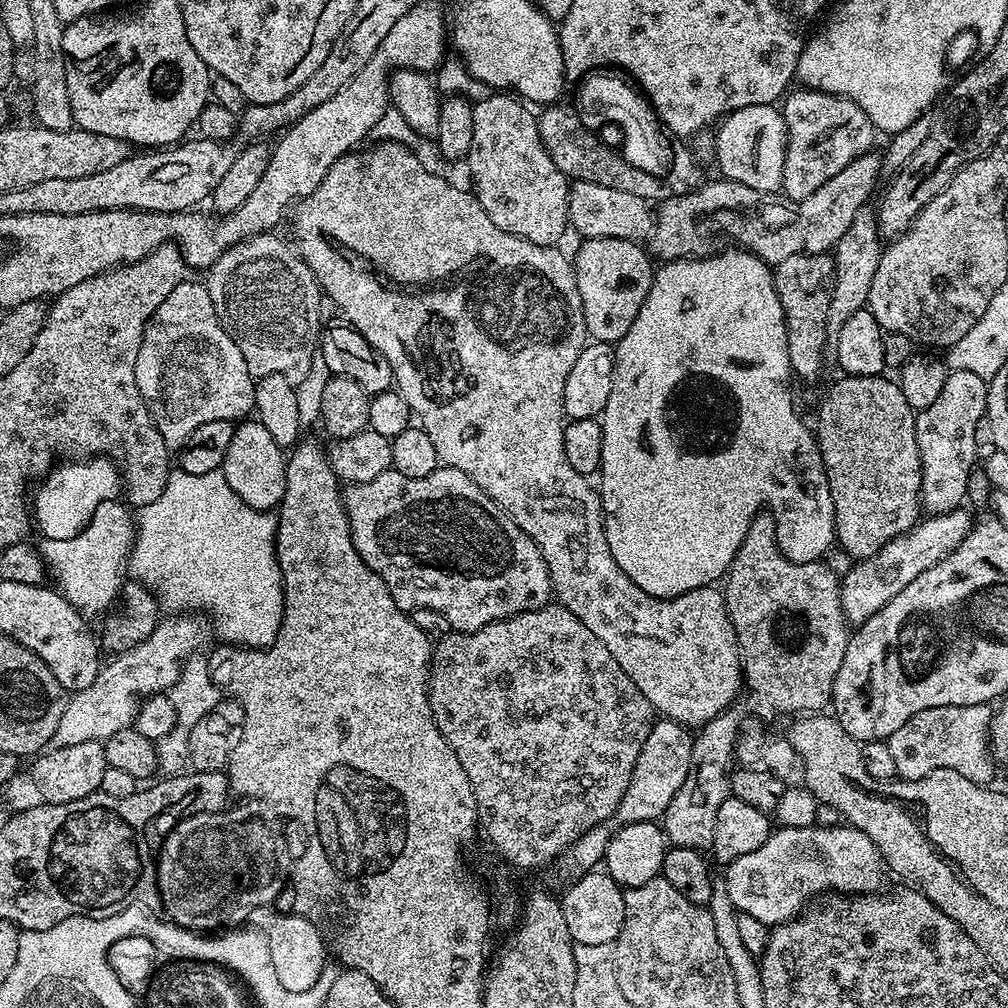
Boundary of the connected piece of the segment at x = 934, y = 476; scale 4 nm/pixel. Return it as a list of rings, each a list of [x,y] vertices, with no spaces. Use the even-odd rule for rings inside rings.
[[[952,370],[947,373],[945,384],[942,386],[941,393],[930,406],[916,412],[916,437],[918,438],[918,454],[920,455],[920,498],[923,507],[929,513],[950,512],[958,508],[958,506],[965,503],[965,496],[967,494],[967,482],[970,479],[970,474],[973,468],[977,467],[978,456],[976,460],[976,431],[982,428],[982,421],[985,419],[988,410],[988,384],[982,378],[978,378],[978,374],[970,374],[970,370]]]

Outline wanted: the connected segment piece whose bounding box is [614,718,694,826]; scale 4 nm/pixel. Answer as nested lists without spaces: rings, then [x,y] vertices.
[[[657,719],[653,723],[650,734],[646,738],[646,746],[642,746],[642,754],[638,754],[638,762],[634,766],[634,774],[630,778],[630,786],[618,806],[614,820],[617,825],[637,824],[638,822],[659,821],[665,810],[670,806],[670,798],[678,794],[678,786],[686,782],[686,774],[692,761],[692,742],[694,736],[684,725],[673,720]]]

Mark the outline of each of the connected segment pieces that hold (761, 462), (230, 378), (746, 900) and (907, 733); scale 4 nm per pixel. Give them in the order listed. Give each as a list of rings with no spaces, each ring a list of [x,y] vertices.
[[[732,246],[729,252],[717,251],[715,254],[709,254],[699,258],[685,258],[683,260],[669,260],[661,263],[655,269],[653,285],[650,286],[649,296],[646,302],[642,302],[642,310],[638,310],[638,318],[634,318],[634,322],[630,322],[630,330],[626,330],[626,334],[621,340],[617,340],[614,349],[615,356],[613,358],[613,384],[610,386],[610,398],[606,401],[606,406],[602,413],[602,425],[604,437],[602,438],[602,456],[601,464],[598,471],[598,495],[600,498],[600,506],[604,513],[604,533],[606,534],[606,542],[610,546],[610,554],[614,554],[614,562],[618,562],[618,566],[626,573],[631,580],[642,590],[646,590],[646,594],[656,597],[657,600],[672,600],[675,596],[686,594],[695,588],[712,586],[717,583],[716,579],[723,577],[727,573],[728,568],[732,565],[732,560],[738,554],[738,550],[742,546],[742,542],[746,538],[746,530],[750,526],[750,522],[755,518],[756,513],[767,506],[773,518],[776,520],[776,545],[782,550],[782,554],[786,558],[790,558],[790,562],[798,562],[799,564],[815,564],[828,552],[828,547],[833,547],[836,539],[836,519],[834,518],[834,498],[830,494],[830,486],[828,485],[828,475],[824,472],[824,459],[820,457],[820,448],[816,444],[816,437],[813,429],[808,428],[800,421],[800,416],[796,413],[796,408],[792,405],[792,392],[788,389],[788,379],[793,379],[792,362],[788,353],[788,331],[786,330],[786,318],[782,310],[782,302],[776,293],[776,282],[774,272],[764,261],[759,260],[753,252],[741,250],[739,247]]]
[[[203,283],[174,286],[166,302],[158,306],[138,350],[136,381],[154,426],[169,450],[181,448],[186,438],[206,422],[236,422],[256,407],[254,377],[242,358],[242,350],[234,346],[218,322],[214,302],[210,302]]]
[[[780,828],[754,854],[744,854],[727,865],[722,879],[737,913],[745,912],[758,922],[775,926],[795,920],[805,911],[802,901],[815,892],[837,888],[840,894],[875,892],[881,887],[880,875],[886,872],[878,846],[857,828]]]
[[[987,704],[934,706],[930,710],[922,710],[922,714],[914,714],[906,726],[898,726],[886,741],[894,757],[897,777],[917,780],[926,778],[926,774],[934,770],[958,770],[958,774],[974,782],[991,785],[997,767],[990,751],[993,719],[993,709]]]

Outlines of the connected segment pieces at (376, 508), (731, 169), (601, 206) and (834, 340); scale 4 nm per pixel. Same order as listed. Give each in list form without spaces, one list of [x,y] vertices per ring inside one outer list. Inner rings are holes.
[[[438,466],[433,472],[426,474],[426,478],[406,478],[406,474],[398,474],[394,470],[389,470],[378,474],[378,478],[374,478],[374,482],[347,485],[343,489],[342,495],[344,497],[344,513],[350,526],[352,541],[362,558],[362,562],[366,562],[366,566],[370,566],[370,570],[374,570],[382,578],[382,582],[386,582],[394,602],[406,613],[410,614],[416,608],[433,608],[446,614],[453,630],[477,632],[480,628],[485,628],[486,625],[499,620],[508,620],[523,612],[538,610],[553,599],[552,579],[540,548],[471,478],[462,474],[462,470]]]
[[[755,104],[739,108],[723,117],[716,130],[716,164],[720,167],[719,175],[723,179],[742,182],[742,186],[750,186],[750,190],[781,191],[788,153],[788,131],[784,113],[779,107]]]
[[[573,180],[568,189],[568,223],[571,231],[581,232],[581,237],[587,239],[616,238],[644,242],[652,232],[652,208],[649,201],[634,194],[625,194],[623,190],[610,190],[610,186],[598,186],[598,182]]]
[[[865,206],[854,214],[854,222],[850,222],[846,234],[837,242],[834,249],[836,261],[836,277],[834,278],[834,294],[831,296],[829,313],[826,318],[828,348],[834,350],[838,344],[838,333],[850,315],[864,308],[868,303],[870,282],[874,282],[874,270],[878,270],[878,262],[882,251],[880,222],[875,207]]]

